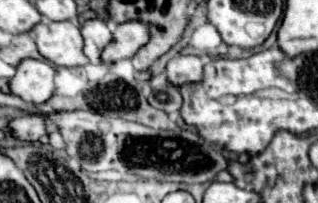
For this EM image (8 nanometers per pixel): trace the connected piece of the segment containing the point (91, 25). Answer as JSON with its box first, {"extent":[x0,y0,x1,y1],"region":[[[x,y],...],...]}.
{"extent":[80,19,112,65],"region":[[[88,19],[80,25],[80,33],[84,37],[84,43],[86,43],[84,53],[88,55],[90,63],[100,65],[100,53],[112,41],[110,27],[100,19]]]}

